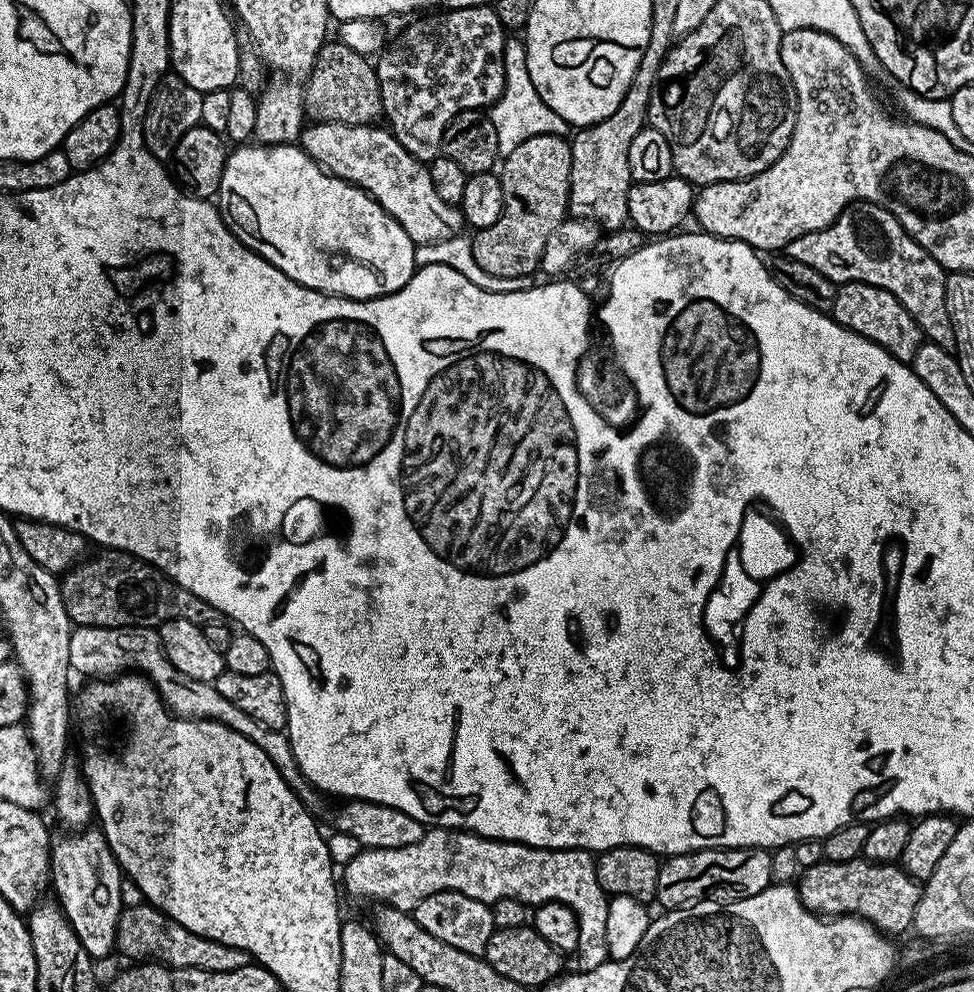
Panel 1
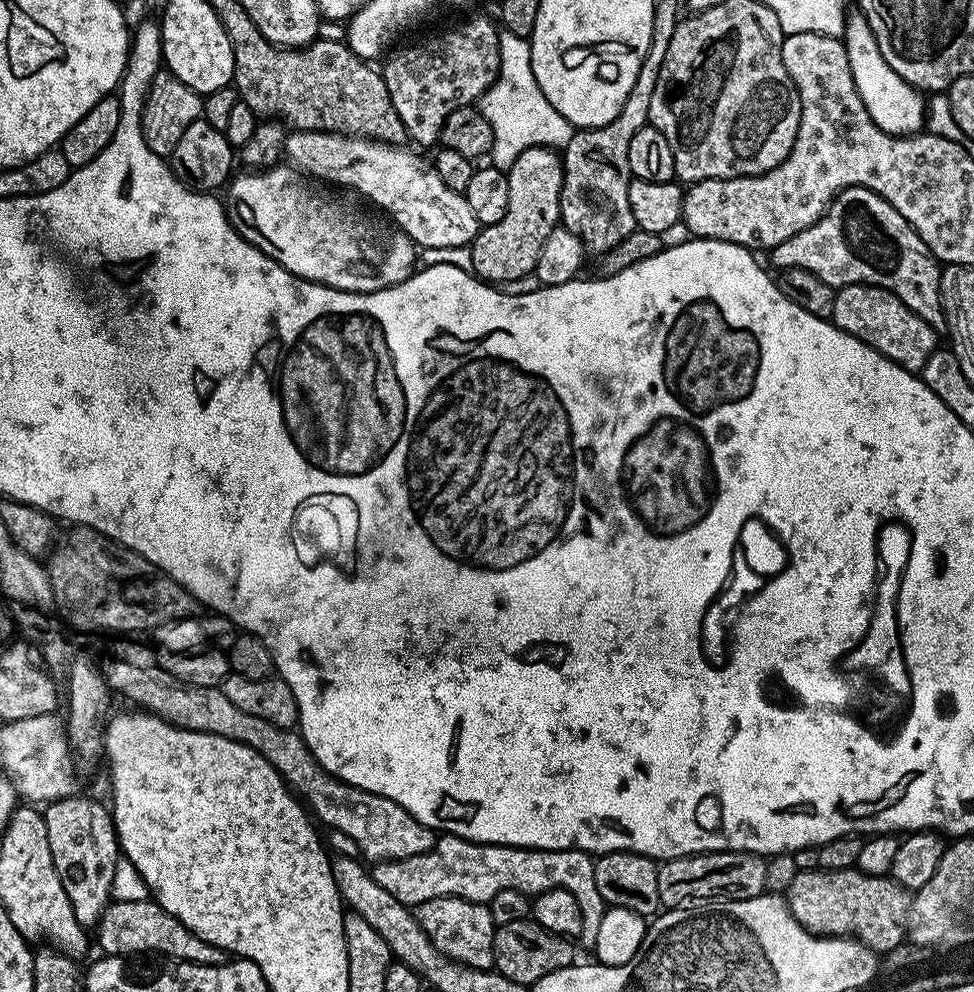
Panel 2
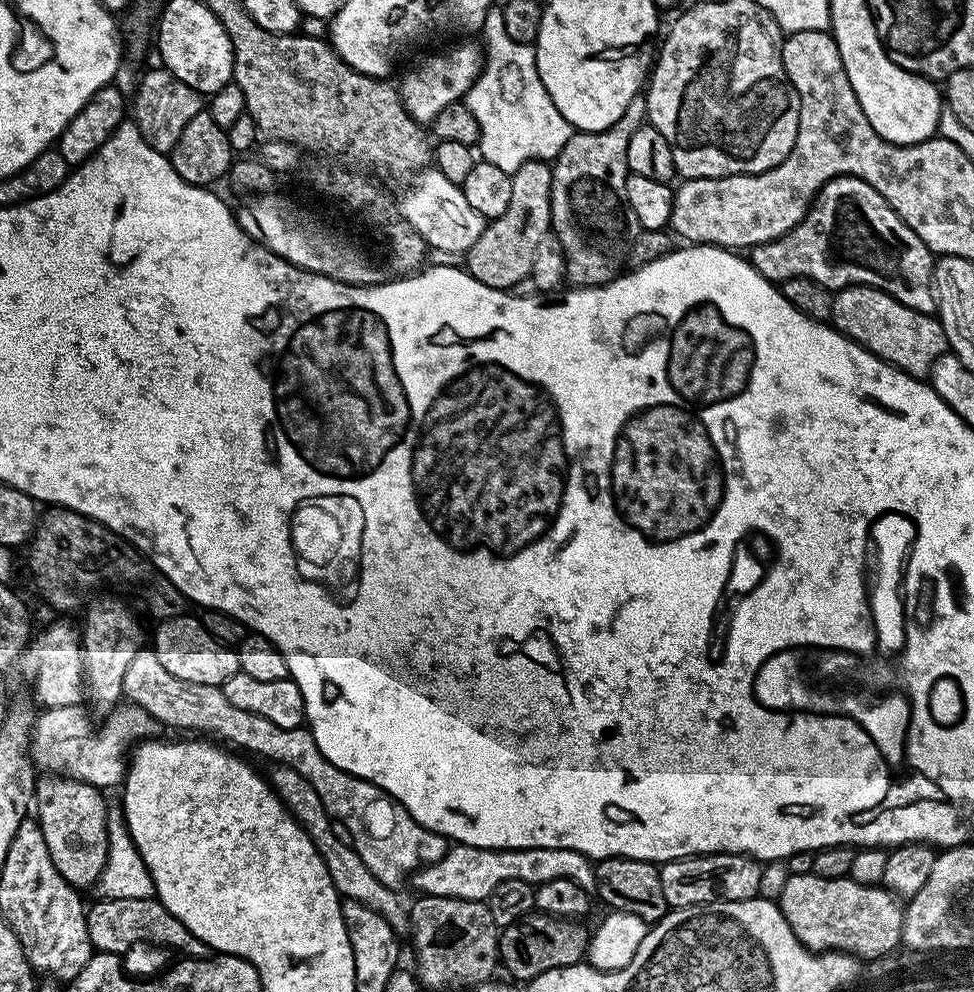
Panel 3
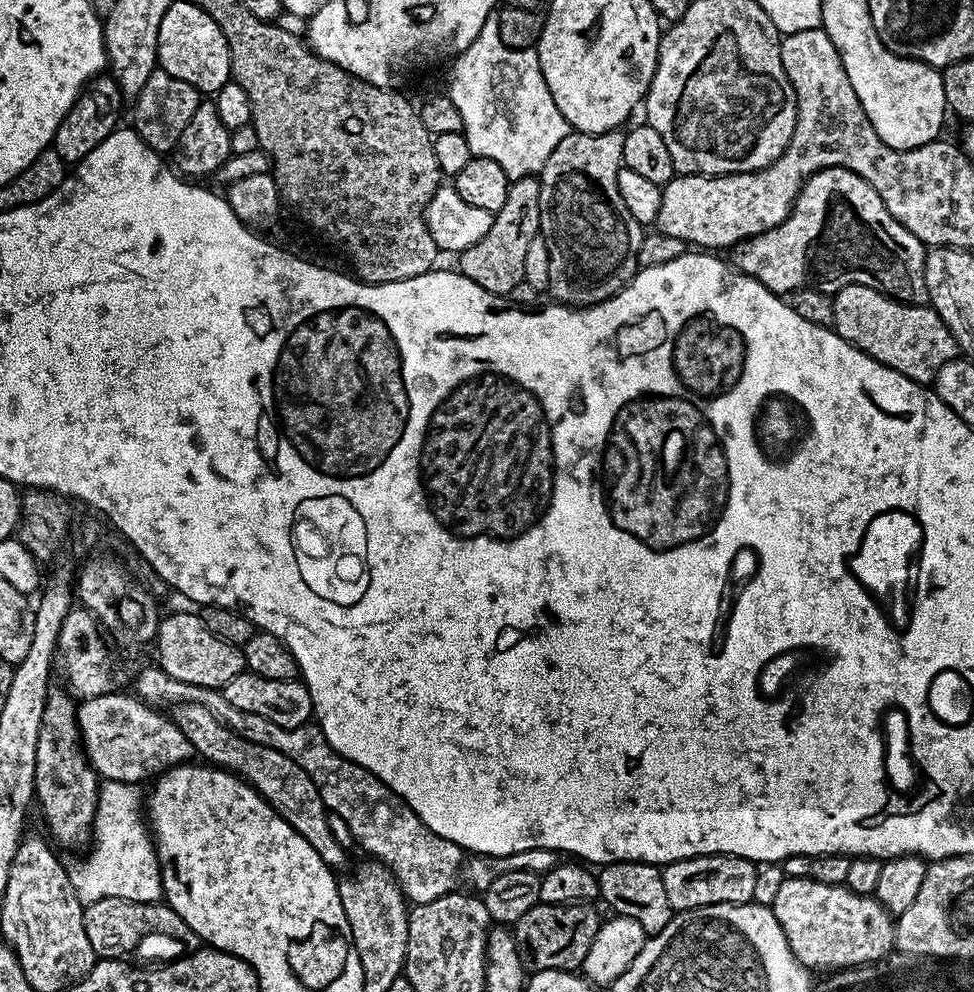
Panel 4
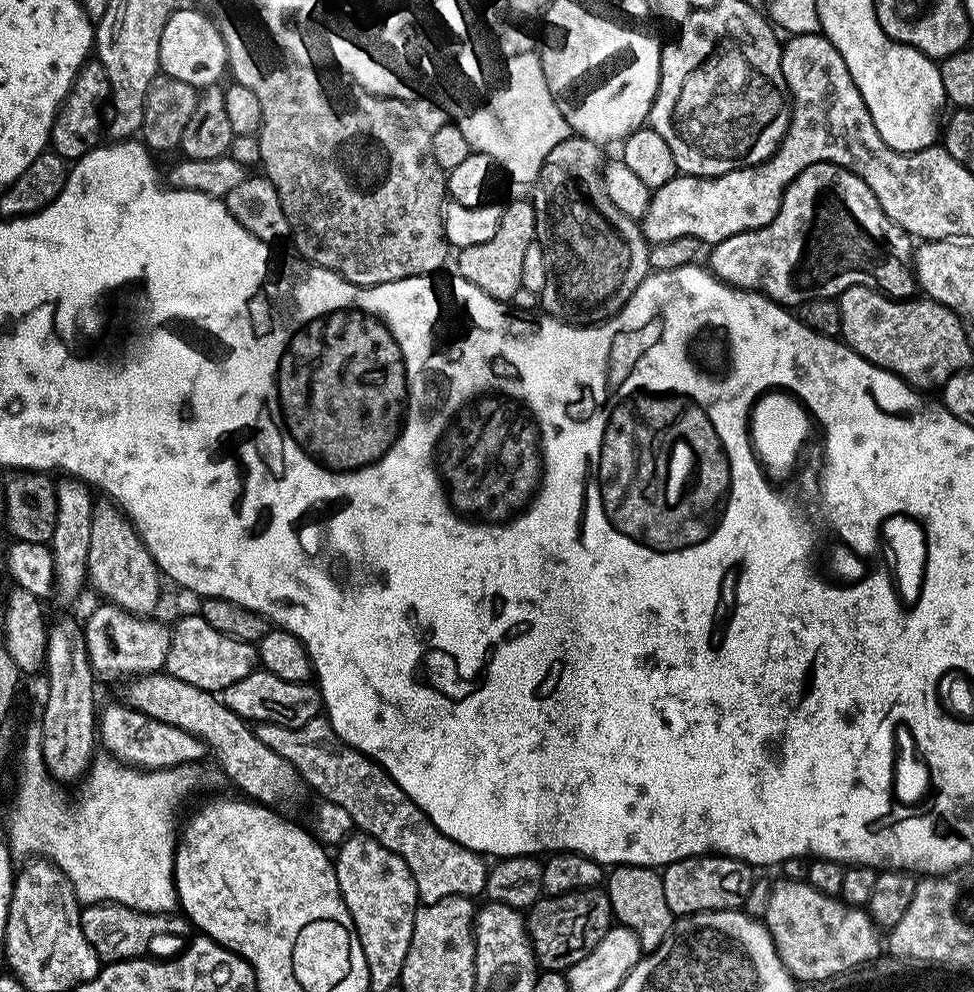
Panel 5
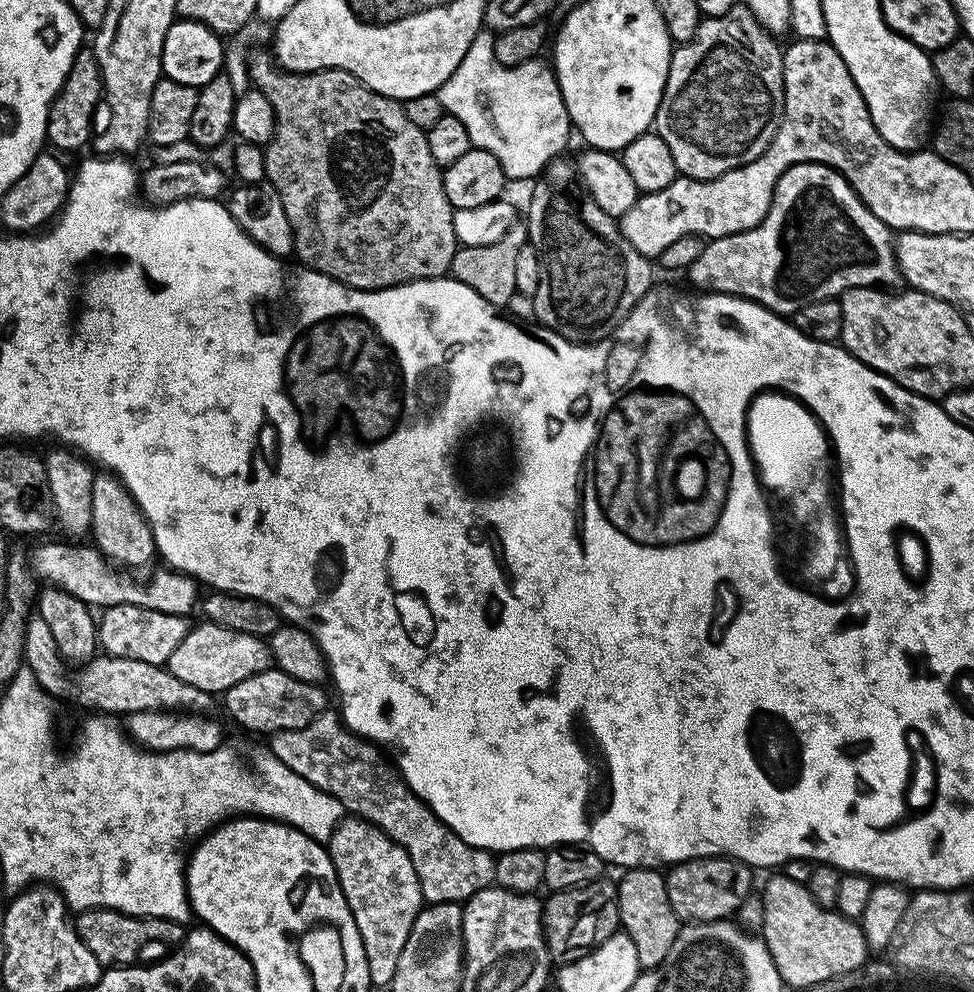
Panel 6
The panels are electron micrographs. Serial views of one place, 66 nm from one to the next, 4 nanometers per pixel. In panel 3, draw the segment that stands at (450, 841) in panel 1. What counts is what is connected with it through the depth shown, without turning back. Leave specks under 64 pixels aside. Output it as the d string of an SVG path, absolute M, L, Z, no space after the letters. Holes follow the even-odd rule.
M453 843L442 859L427 865L416 878L417 893L426 896L487 901L496 886L511 879L535 886L554 878L570 878L578 886L592 890L596 886L596 869L589 857L569 848L479 848Z

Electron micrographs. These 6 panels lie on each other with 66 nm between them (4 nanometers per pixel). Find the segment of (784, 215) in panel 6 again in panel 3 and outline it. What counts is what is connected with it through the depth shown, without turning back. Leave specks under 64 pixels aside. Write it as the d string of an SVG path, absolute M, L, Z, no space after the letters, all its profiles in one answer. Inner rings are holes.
M835 176L833 180L826 182L820 187L819 194L802 222L777 240L757 244L751 249L750 262L754 270L758 270L758 274L773 282L805 276L833 290L846 288L850 284L868 284L910 306L910 310L929 314L937 311L936 289L932 279L934 253L925 246L922 238L918 238L918 234L914 234L914 230L910 230L910 226L906 226L906 222L902 222L902 218L889 206L886 198L882 198L882 194L874 190L874 186L857 176Z

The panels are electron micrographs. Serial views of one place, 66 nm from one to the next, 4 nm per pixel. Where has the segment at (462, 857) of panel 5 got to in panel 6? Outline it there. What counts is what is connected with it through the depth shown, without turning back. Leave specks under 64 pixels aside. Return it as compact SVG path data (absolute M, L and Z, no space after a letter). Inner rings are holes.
M325 710L298 730L271 733L270 750L294 774L306 778L318 790L338 798L345 813L368 820L410 854L420 889L428 904L454 904L469 900L475 892L491 888L495 878L493 853L470 846L432 813L428 805L408 789L407 782L383 751L363 736L355 736L335 711Z

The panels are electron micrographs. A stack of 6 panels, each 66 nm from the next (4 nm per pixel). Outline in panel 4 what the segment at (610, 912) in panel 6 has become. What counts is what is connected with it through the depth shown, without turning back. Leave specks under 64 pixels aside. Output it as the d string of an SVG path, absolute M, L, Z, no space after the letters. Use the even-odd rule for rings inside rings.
M536 904L514 925L516 949L529 973L542 970L571 972L584 963L602 923L592 904Z

